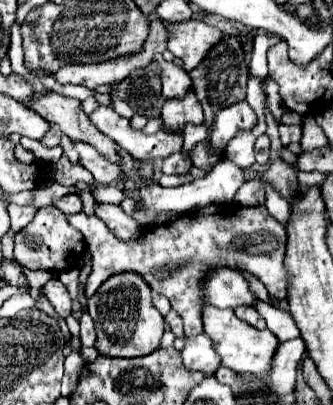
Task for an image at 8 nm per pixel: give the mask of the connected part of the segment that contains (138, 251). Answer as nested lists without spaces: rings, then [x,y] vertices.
[[[238,203],[204,207],[200,211],[180,215],[164,227],[150,227],[144,243],[124,243],[116,239],[96,215],[88,217],[84,213],[72,213],[66,215],[66,219],[74,229],[82,231],[88,251],[92,253],[92,271],[84,283],[86,297],[92,297],[96,287],[100,287],[108,275],[116,275],[120,271],[140,273],[154,291],[170,299],[172,309],[184,321],[186,337],[202,333],[200,307],[204,301],[200,299],[196,279],[200,279],[208,267],[246,269],[266,285],[270,297],[286,299],[288,295],[288,271],[284,267],[288,235],[266,207],[242,207]]]

